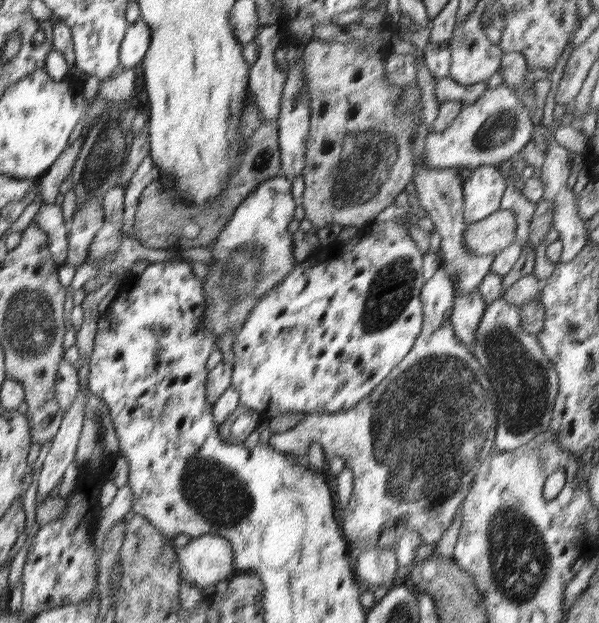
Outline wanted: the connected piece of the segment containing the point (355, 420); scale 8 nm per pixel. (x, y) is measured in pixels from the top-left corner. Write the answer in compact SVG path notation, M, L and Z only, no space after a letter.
M442 266L439 267L433 277L423 285L421 291L420 298L423 304L421 333L403 361L391 370L387 378L355 406L343 412L307 414L293 428L286 432L271 433L271 438L269 438L267 445L270 448L279 452L293 453L299 457L307 455L310 444L319 444L327 460L341 457L344 466L352 470L353 488L350 501L344 510L341 528L348 544L348 556L351 560L361 556L366 548L376 544L382 526L392 517L391 510L393 510L393 504L397 504L397 500L415 502L415 500L427 498L431 500L433 506L437 506L433 510L435 512L433 518L427 520L427 524L421 528L420 532L422 544L437 544L443 532L455 520L457 510L464 501L467 490L470 489L470 486L463 486L457 490L459 478L465 472L469 472L473 464L475 464L475 469L480 467L493 449L499 414L499 396L493 390L489 378L485 376L475 355L455 337L451 324L451 309L453 309L455 296L454 282Z

